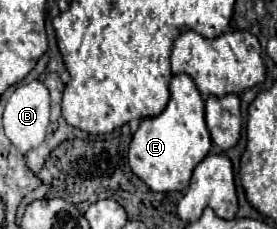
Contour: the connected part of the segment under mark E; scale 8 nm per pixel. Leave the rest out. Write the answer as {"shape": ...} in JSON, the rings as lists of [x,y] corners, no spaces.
{"shape":[[[178,74],[170,82],[170,102],[160,116],[140,120],[140,128],[132,136],[128,162],[132,172],[154,192],[182,192],[190,184],[192,170],[212,148],[212,140],[204,122],[204,100],[194,82],[186,74]]]}

